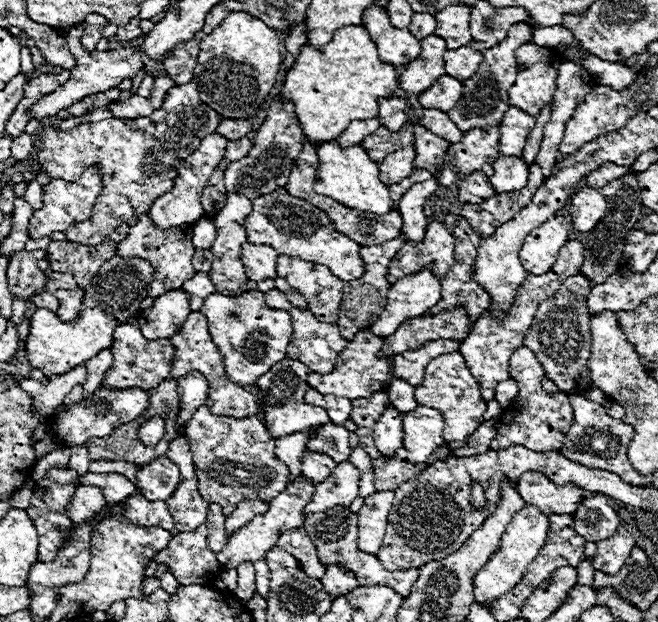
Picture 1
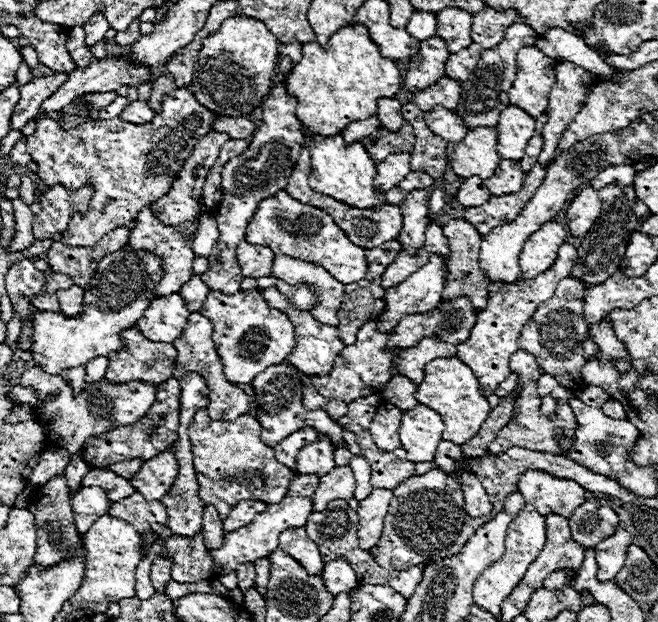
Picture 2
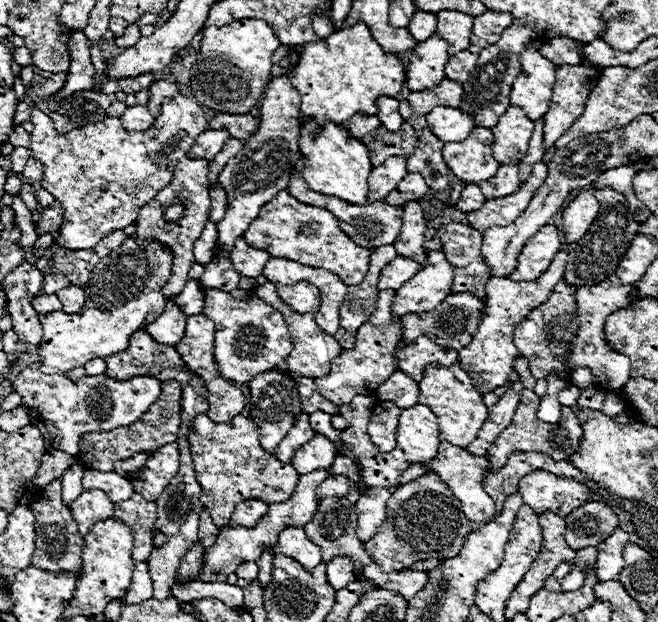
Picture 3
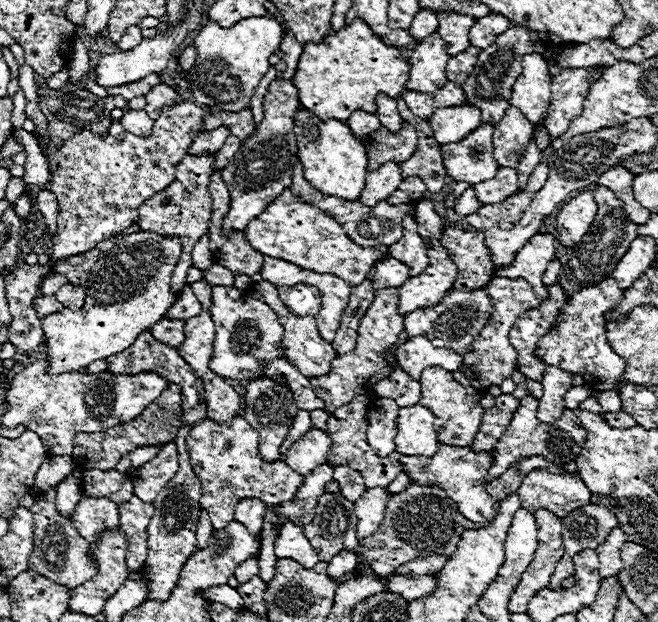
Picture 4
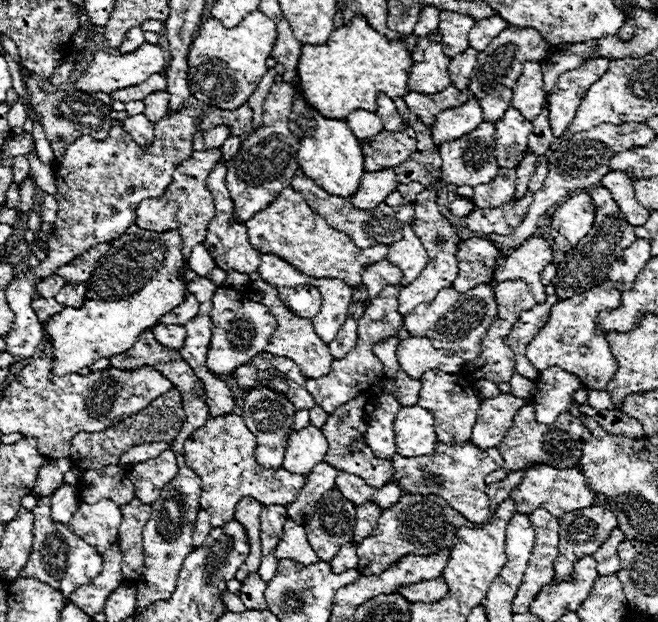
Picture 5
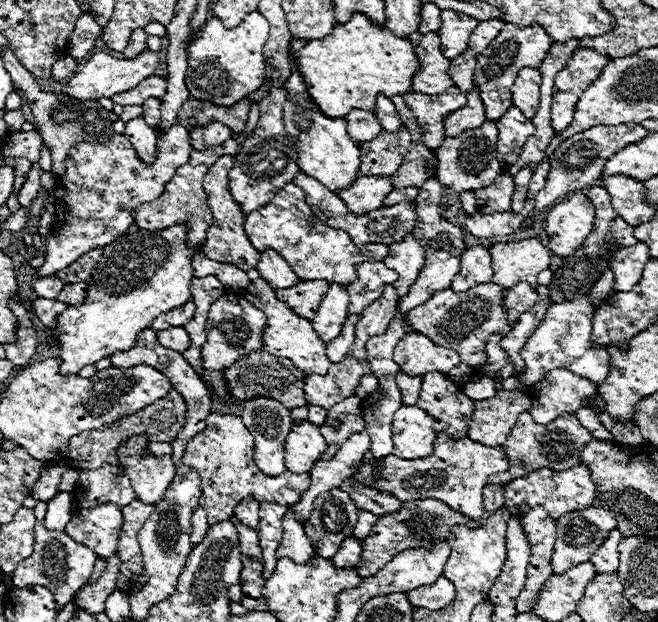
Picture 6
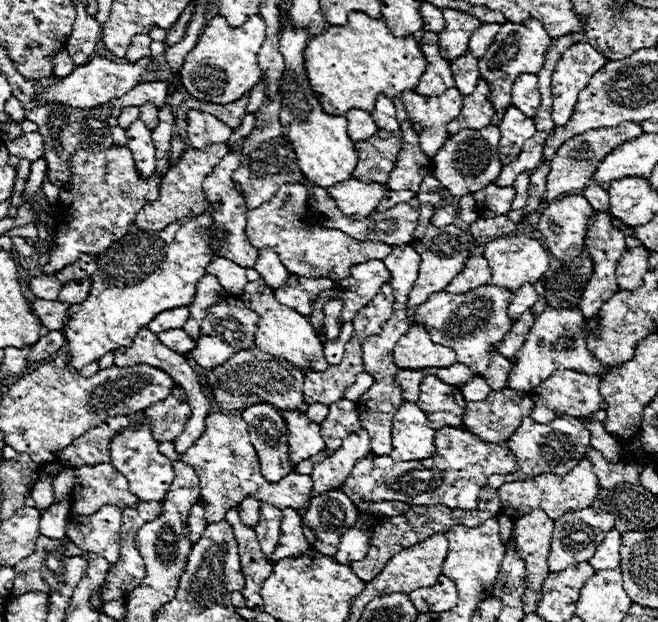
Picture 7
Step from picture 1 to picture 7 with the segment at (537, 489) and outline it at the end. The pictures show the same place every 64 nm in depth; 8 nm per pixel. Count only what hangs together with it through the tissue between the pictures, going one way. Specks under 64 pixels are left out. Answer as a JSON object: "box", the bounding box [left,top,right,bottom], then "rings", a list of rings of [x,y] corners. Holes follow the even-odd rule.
{"box":[498,460,598,520],"rings":[[[580,460],[578,466],[574,470],[570,470],[566,476],[556,476],[556,474],[540,474],[534,476],[530,480],[522,480],[522,482],[510,482],[498,488],[500,492],[500,500],[502,500],[502,512],[506,516],[510,516],[512,520],[518,520],[520,516],[524,516],[526,512],[532,512],[534,508],[542,508],[546,510],[546,514],[550,518],[560,518],[564,512],[570,510],[584,510],[588,506],[592,506],[596,494],[598,494],[598,478],[592,472],[592,464],[590,460]]]}

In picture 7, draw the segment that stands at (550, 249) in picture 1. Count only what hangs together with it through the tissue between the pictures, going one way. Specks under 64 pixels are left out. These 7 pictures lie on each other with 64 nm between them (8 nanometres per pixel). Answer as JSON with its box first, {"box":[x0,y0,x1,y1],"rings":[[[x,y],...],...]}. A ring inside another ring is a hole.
{"box":[484,236,548,290],"rings":[[[508,236],[508,238],[498,238],[492,240],[484,246],[484,256],[492,268],[492,280],[490,284],[494,286],[504,286],[508,290],[520,288],[524,282],[536,284],[540,276],[548,270],[548,250],[534,238],[526,236]]]}

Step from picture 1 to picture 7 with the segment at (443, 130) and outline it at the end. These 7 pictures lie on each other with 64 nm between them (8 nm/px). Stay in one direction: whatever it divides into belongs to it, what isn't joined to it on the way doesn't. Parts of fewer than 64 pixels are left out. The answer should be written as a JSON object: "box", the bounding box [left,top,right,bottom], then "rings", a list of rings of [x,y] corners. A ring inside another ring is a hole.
{"box":[448,80,494,136],"rings":[[[480,80],[476,84],[476,90],[464,98],[464,108],[460,112],[460,116],[464,120],[460,120],[460,124],[448,124],[448,132],[452,136],[458,134],[460,130],[468,130],[468,128],[480,130],[492,122],[494,110],[490,106],[490,102],[486,100],[486,96],[488,96],[488,84],[484,80]]]}

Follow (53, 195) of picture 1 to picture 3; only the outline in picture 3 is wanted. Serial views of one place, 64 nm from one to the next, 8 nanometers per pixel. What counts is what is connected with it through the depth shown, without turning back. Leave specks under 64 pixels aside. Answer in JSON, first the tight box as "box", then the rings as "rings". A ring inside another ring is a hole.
{"box":[36,200,64,234],"rings":[[[54,200],[52,206],[42,208],[40,220],[36,222],[36,232],[38,234],[54,234],[62,230],[62,220],[64,220],[64,208],[60,202]]]}

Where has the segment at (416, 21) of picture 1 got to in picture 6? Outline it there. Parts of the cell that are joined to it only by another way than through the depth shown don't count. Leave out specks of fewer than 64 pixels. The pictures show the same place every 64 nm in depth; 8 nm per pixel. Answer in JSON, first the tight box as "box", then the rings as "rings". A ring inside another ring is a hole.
{"box":[418,4,440,32],"rings":[[[422,4],[422,22],[418,26],[418,32],[436,32],[440,28],[440,8],[434,4]]]}

